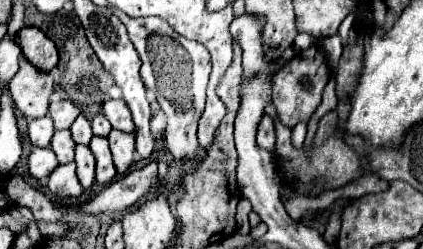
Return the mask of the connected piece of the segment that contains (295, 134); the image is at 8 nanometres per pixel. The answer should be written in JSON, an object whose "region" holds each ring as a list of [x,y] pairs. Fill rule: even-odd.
{"region":[[[300,122],[292,129],[292,145],[298,149],[302,147],[307,134],[307,123]]]}

